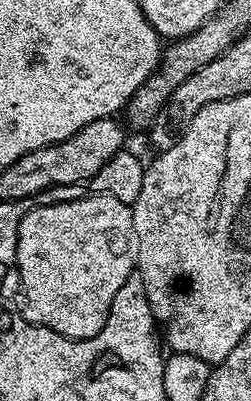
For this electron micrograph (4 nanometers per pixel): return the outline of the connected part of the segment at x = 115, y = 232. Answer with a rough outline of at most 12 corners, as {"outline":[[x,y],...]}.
{"outline":[[131,205],[28,210],[21,314],[92,339],[137,267]]}

